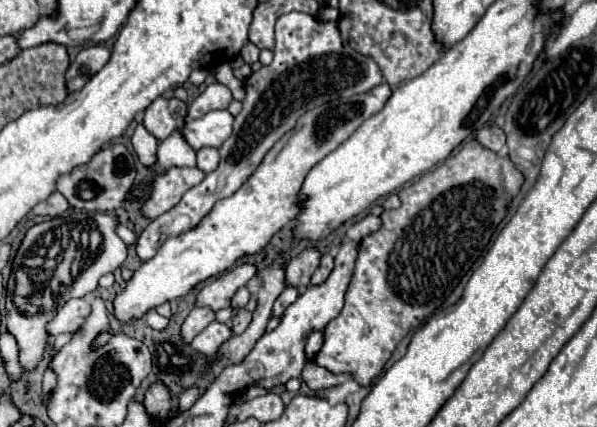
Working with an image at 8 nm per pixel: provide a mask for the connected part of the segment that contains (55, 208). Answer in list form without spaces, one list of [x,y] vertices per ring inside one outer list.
[[[55,191],[49,199],[37,203],[37,205],[33,207],[33,213],[35,213],[35,215],[43,215],[43,217],[57,217],[57,215],[61,215],[63,211],[67,211],[67,207],[69,207],[67,199],[65,199],[59,191]]]

